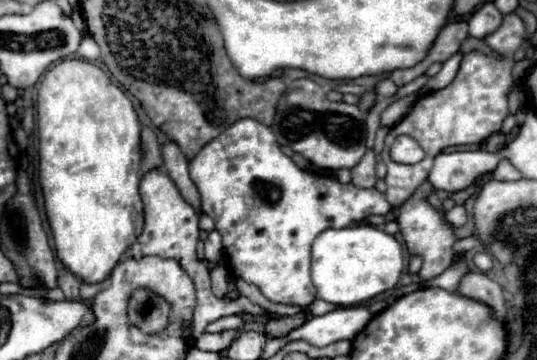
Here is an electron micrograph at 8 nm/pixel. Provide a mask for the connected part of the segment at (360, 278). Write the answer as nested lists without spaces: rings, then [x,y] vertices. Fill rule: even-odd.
[[[376,226],[330,228],[318,234],[312,244],[312,282],[316,286],[316,296],[332,304],[358,306],[392,290],[400,280],[402,268],[404,256],[400,242]]]

